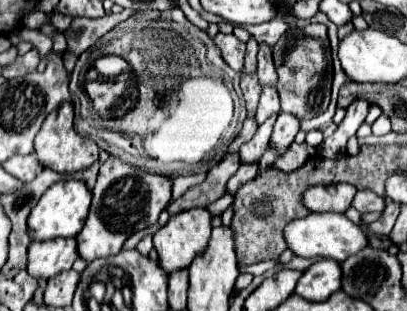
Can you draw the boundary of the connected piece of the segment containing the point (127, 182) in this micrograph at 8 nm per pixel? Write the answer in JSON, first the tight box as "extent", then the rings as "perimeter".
{"extent":[77,157,173,263],"perimeter":[[[109,157],[105,163],[101,163],[99,177],[93,187],[91,211],[89,211],[83,231],[77,235],[79,257],[91,263],[99,257],[115,255],[121,251],[129,235],[149,225],[155,225],[161,211],[171,201],[171,183],[173,179],[167,175],[149,173],[145,169],[127,165],[117,157]]]}

